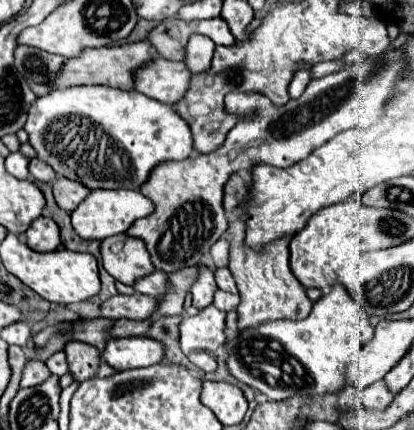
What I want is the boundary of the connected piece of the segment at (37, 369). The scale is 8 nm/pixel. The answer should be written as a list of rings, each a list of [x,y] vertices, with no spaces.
[[[29,358],[23,374],[21,374],[21,388],[29,388],[29,386],[37,386],[37,382],[43,382],[49,376],[49,370],[45,366],[45,362],[37,360],[37,358]]]

